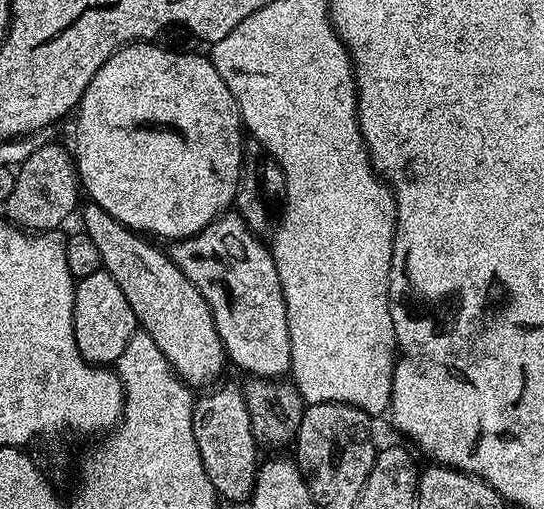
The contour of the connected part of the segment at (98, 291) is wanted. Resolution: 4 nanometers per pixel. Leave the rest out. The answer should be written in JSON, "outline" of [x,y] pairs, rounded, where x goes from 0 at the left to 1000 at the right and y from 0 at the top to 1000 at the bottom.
{"outline":[[[191,528],[167,536],[167,544],[140,550],[134,574],[134,644],[138,678],[160,711],[173,717],[208,717],[215,703],[233,686],[233,670],[256,646],[256,637],[233,583],[219,568],[211,544]]]}

